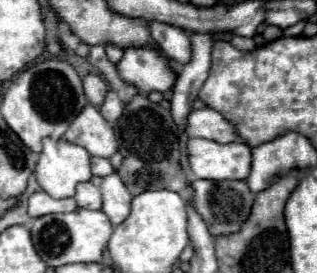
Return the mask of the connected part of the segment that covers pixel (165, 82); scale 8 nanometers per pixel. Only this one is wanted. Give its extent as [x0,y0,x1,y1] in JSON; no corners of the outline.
[116,45,176,93]

